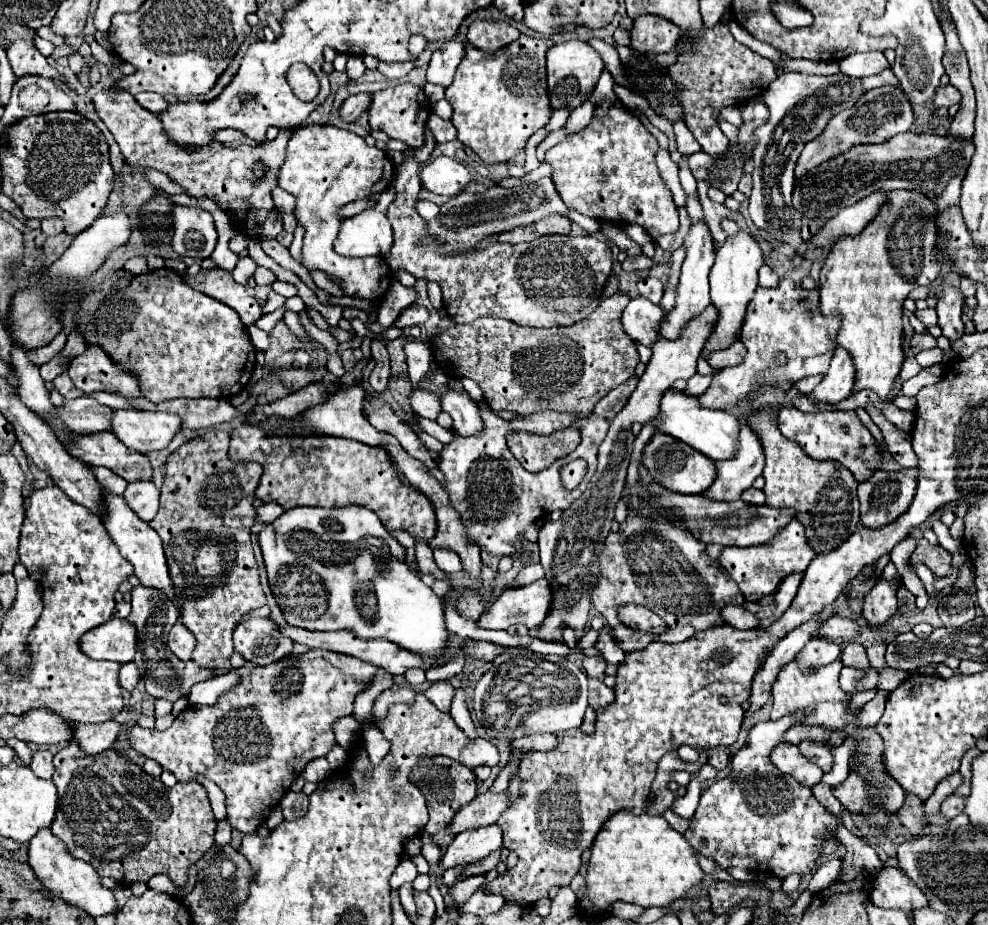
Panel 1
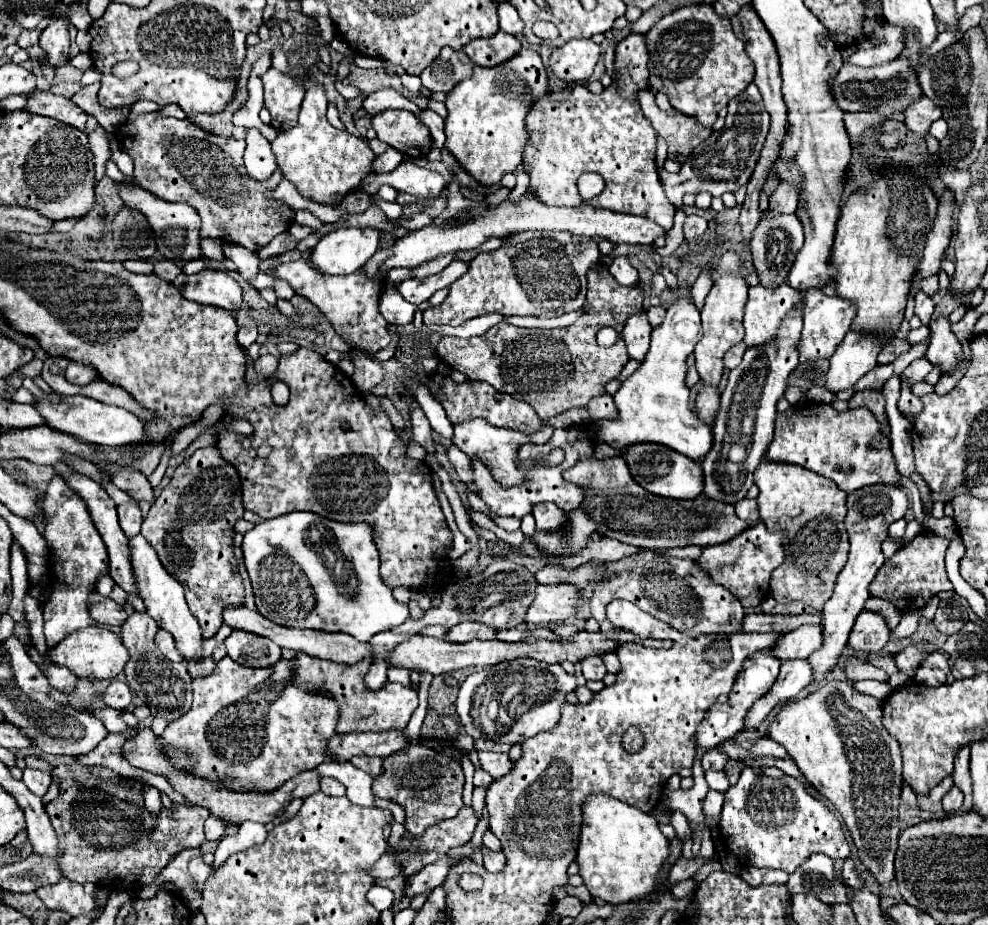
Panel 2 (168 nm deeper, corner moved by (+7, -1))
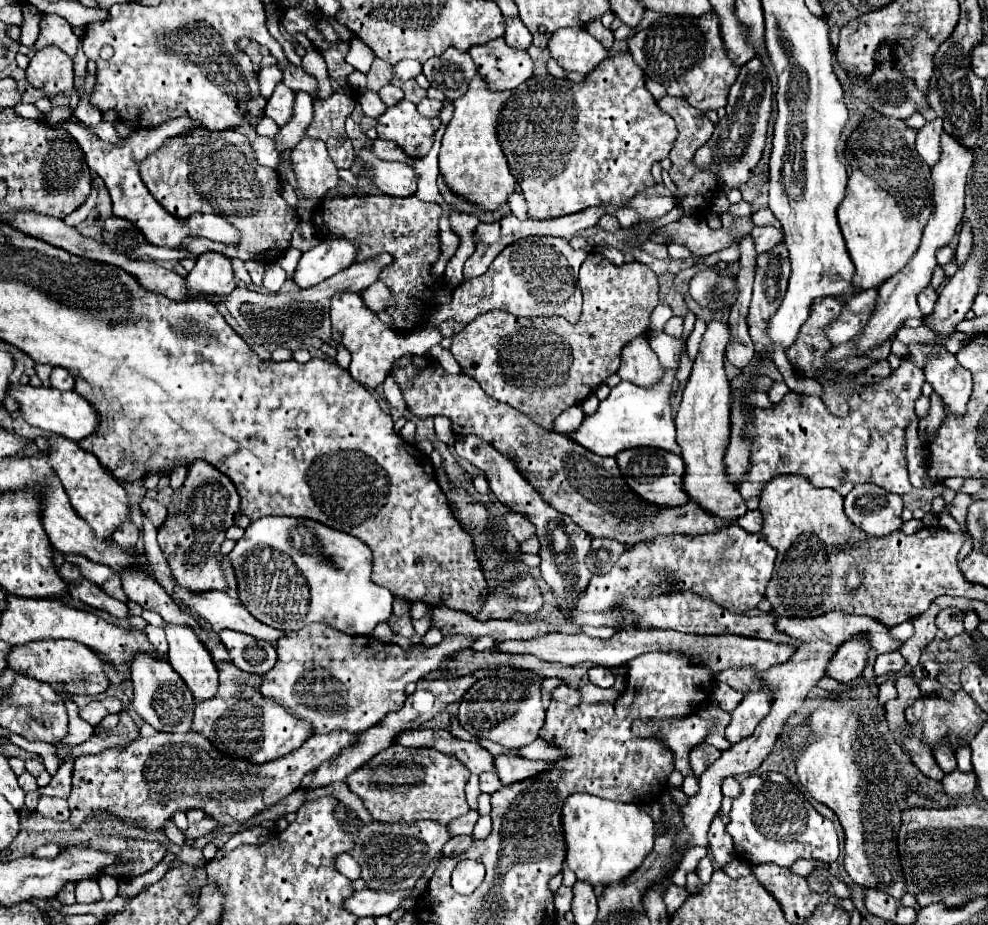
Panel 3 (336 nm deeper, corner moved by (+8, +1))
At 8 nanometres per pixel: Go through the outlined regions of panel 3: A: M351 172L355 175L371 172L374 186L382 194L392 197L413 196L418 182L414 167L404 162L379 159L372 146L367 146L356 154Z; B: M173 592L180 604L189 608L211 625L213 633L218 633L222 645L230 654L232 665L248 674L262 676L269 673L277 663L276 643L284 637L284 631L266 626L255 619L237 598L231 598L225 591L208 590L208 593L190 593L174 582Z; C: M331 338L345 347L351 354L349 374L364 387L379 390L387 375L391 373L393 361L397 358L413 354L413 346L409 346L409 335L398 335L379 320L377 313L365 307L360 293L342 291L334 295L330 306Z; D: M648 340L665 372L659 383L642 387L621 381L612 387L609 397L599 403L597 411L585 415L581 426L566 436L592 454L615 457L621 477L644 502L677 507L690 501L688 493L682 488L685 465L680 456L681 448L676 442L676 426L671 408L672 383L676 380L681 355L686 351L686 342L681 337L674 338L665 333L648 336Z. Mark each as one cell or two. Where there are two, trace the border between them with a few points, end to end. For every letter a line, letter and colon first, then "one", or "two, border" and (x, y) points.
A: one
B: two, border (218, 633), (226, 628), (241, 631), (269, 641), (274, 646)
C: one
D: two, border (679, 454), (659, 447), (642, 446), (628, 447), (619, 451), (614, 456)

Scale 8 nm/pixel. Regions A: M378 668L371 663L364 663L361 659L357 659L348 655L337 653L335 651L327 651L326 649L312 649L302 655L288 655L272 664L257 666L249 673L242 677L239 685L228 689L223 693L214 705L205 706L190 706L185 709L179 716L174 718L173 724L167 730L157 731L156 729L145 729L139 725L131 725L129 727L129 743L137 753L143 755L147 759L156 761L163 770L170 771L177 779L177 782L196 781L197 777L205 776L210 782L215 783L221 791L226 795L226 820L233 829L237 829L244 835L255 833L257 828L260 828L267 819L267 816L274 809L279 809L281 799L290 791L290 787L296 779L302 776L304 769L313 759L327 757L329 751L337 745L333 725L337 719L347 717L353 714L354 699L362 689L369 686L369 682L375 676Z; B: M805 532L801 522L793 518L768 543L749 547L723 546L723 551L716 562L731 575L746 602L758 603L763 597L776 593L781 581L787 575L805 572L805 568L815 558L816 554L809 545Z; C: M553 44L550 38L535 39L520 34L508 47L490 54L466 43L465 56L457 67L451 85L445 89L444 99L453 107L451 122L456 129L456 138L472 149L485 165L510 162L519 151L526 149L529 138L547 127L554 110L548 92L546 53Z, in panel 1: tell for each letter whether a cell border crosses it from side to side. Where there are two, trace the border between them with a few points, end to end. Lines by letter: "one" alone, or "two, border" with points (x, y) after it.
A: one
B: one
C: one

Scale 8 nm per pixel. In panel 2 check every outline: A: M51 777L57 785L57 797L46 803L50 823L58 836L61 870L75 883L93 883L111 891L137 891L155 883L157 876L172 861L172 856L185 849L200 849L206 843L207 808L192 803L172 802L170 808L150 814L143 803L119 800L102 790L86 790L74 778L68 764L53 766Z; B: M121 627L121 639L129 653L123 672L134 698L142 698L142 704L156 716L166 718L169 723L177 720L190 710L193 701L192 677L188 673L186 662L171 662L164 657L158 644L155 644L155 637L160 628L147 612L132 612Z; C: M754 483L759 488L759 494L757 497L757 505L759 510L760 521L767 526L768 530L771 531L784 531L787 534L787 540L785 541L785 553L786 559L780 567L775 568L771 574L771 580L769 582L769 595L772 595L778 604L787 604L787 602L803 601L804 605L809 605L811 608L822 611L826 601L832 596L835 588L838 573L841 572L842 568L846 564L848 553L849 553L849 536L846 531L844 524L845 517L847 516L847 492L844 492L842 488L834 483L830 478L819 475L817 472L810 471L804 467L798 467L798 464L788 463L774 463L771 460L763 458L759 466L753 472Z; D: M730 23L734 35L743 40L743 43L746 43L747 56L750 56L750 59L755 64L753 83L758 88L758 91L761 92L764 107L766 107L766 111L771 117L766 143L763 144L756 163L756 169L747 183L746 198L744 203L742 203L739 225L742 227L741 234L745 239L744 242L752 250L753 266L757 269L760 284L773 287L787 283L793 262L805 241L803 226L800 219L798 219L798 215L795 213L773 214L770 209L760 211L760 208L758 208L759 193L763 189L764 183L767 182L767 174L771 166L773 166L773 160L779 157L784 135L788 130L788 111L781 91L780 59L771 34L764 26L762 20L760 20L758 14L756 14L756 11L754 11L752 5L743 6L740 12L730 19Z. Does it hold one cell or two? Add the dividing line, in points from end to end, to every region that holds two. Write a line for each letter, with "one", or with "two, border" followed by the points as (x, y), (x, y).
A: one
B: one
C: one
D: two, border (761, 211), (753, 228), (747, 244)

